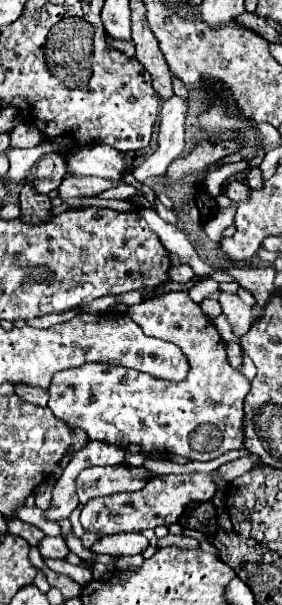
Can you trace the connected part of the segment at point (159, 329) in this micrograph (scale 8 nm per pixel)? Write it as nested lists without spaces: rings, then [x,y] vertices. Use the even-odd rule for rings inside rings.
[[[171,291],[153,299],[145,299],[127,311],[135,323],[139,323],[145,335],[159,337],[175,343],[189,361],[189,375],[183,383],[171,383],[155,379],[147,373],[139,373],[127,367],[115,365],[83,365],[59,371],[49,387],[49,409],[57,419],[71,429],[81,429],[89,439],[123,447],[129,453],[169,453],[181,455],[191,461],[211,461],[229,449],[243,445],[243,399],[251,389],[251,383],[227,363],[225,341],[221,339],[213,321],[201,311],[201,305],[191,301],[187,291]]]

